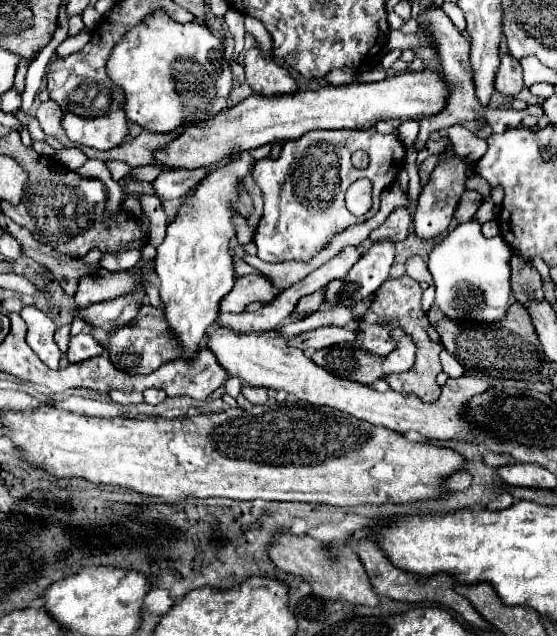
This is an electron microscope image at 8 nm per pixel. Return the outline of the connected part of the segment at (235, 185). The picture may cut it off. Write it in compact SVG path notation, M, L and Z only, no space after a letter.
M271 147L237 151L207 171L191 195L187 195L187 201L179 207L175 219L167 227L163 243L157 247L155 273L161 279L165 317L183 347L184 359L191 359L199 351L207 329L217 319L219 301L233 289L235 269L229 253L229 241L237 235L233 227L233 217L237 211L233 205L239 199L239 187L243 185L243 179L251 175L255 163L267 157L269 151Z

